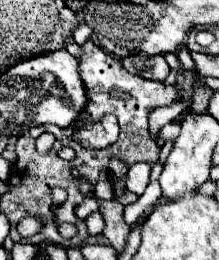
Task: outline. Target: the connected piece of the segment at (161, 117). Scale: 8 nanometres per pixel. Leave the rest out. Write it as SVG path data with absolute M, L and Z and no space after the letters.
M172 103L172 105L166 105L166 107L158 107L150 113L150 137L156 141L158 135L160 135L160 129L178 119L180 115L184 113L184 103Z

